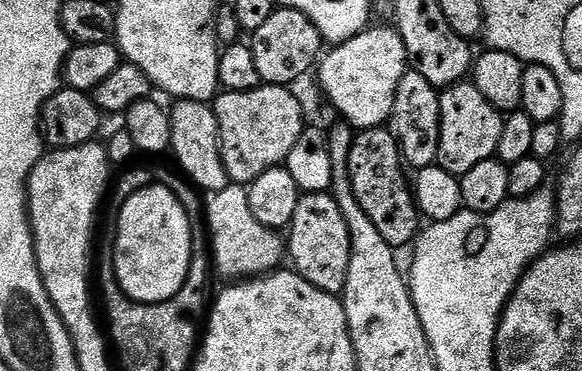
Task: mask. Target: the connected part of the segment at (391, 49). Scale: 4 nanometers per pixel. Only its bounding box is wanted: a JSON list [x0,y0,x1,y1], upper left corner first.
[317,25,409,129]

